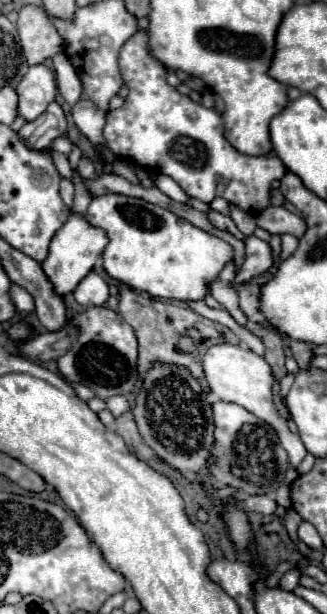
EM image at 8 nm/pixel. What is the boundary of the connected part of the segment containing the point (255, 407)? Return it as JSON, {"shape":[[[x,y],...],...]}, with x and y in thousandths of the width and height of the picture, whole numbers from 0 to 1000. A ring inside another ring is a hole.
{"shape":[[[664,560],[645,564],[627,577],[621,586],[621,609],[633,616],[639,635],[651,642],[664,642],[682,655],[713,655],[743,661],[749,668],[761,668],[768,674],[780,674],[786,681],[798,681],[804,687],[817,687],[823,694],[835,694],[841,707],[853,710],[853,723],[878,733],[884,739],[884,752],[890,759],[908,762],[908,756],[933,746],[939,733],[927,726],[927,720],[914,717],[908,707],[890,707],[878,697],[878,687],[865,681],[853,681],[847,668],[835,664],[835,651],[829,651],[829,625],[835,625],[835,612],[829,612],[829,596],[786,580],[780,573],[768,573],[755,564],[713,564],[713,560]]]}

